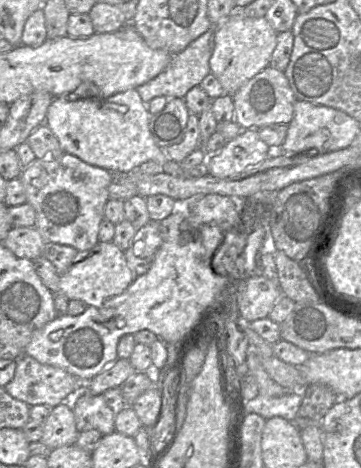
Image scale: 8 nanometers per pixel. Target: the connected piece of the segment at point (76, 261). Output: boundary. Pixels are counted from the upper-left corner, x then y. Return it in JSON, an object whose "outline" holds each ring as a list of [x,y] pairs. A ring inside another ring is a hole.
{"outline":[[[99,241],[92,249],[77,253],[67,271],[60,276],[59,293],[69,300],[80,300],[87,306],[101,307],[105,300],[123,294],[136,277],[127,265],[124,251],[112,241]]]}

